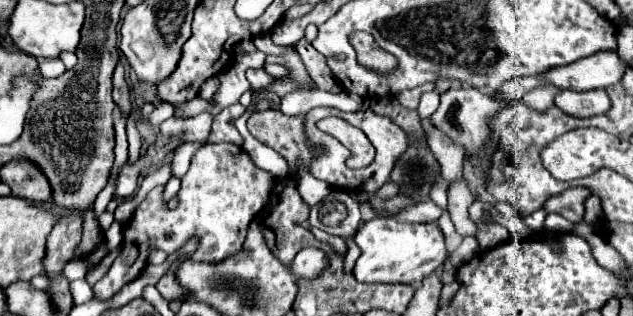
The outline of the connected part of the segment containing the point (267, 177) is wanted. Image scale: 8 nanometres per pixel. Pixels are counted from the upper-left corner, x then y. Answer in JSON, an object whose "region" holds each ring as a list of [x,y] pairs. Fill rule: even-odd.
{"region":[[[206,144],[202,146],[190,162],[190,170],[186,172],[182,180],[182,188],[178,192],[180,204],[178,208],[170,210],[162,202],[162,186],[154,188],[146,200],[136,208],[132,220],[124,226],[122,254],[114,260],[108,273],[94,284],[94,294],[100,300],[106,300],[114,296],[122,286],[136,279],[140,272],[146,267],[143,266],[148,260],[149,248],[162,248],[167,255],[178,252],[188,238],[198,238],[198,248],[194,256],[180,258],[174,262],[166,276],[160,278],[158,288],[160,294],[168,300],[180,298],[186,300],[190,290],[178,284],[176,270],[178,264],[184,260],[194,262],[222,262],[226,256],[232,256],[242,250],[242,244],[246,240],[246,230],[250,220],[258,216],[260,210],[264,210],[270,202],[270,194],[274,188],[274,176],[266,170],[260,170],[250,154],[236,144]]]}

